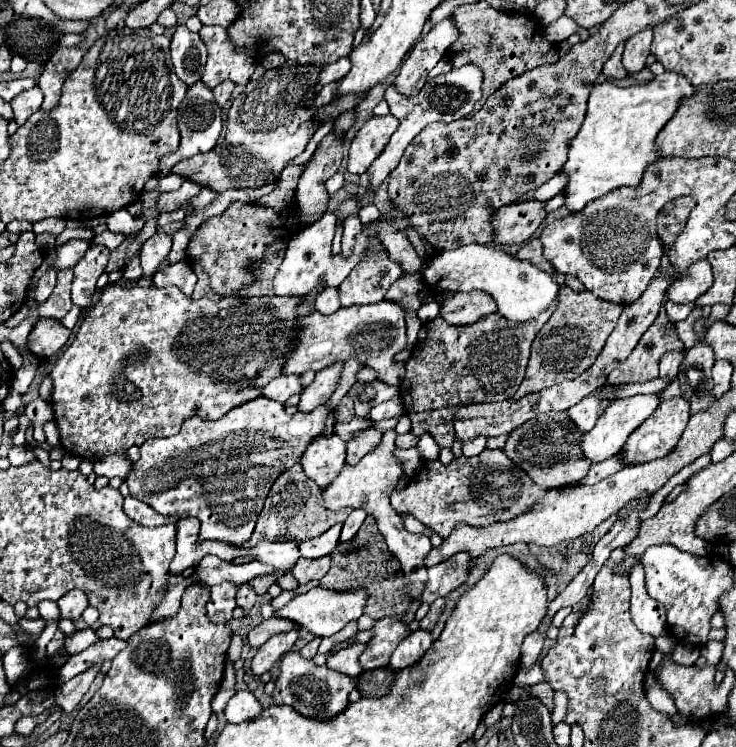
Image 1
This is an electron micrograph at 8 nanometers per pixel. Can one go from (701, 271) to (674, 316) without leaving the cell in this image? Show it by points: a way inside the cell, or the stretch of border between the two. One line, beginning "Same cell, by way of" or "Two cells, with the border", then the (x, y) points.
Two cells, with the border (668, 300), (671, 300), (673, 303), (679, 305), (695, 304)

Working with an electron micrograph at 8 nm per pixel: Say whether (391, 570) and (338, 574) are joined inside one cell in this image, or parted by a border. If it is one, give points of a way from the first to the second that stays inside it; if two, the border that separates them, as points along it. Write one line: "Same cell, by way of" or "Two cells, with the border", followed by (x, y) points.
Same cell, by way of (389, 566), (363, 568)

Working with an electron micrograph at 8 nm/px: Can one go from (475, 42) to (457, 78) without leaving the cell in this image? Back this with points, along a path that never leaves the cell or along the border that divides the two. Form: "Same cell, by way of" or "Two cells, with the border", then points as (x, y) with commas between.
Two cells, with the border (452, 68), (464, 67), (465, 65), (471, 64), (476, 65), (482, 71), (482, 97), (481, 100), (474, 106), (472, 112)

